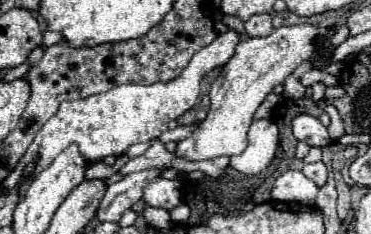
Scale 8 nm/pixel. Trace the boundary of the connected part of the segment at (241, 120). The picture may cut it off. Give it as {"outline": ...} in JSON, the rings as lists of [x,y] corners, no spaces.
{"outline":[[[309,24],[301,26],[281,26],[263,38],[247,38],[237,44],[233,58],[223,66],[221,74],[211,86],[209,98],[211,108],[207,118],[197,126],[197,130],[177,144],[177,156],[187,160],[209,160],[217,156],[233,156],[243,152],[247,146],[247,130],[253,122],[253,114],[265,96],[303,62],[315,54],[315,36],[323,34],[331,38],[335,28],[315,28]]]}

